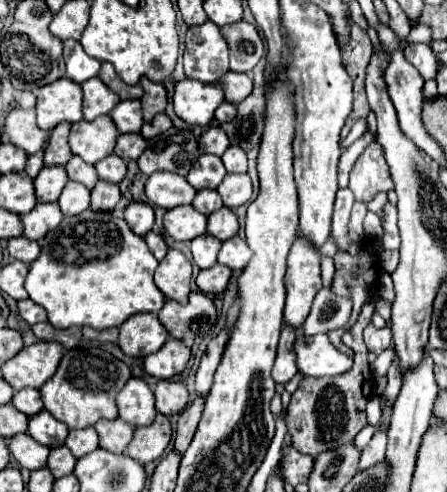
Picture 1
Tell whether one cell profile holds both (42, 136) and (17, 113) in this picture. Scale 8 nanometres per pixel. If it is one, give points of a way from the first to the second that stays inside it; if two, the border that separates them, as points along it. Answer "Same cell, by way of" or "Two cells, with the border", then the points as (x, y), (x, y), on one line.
Same cell, by way of (27, 128)

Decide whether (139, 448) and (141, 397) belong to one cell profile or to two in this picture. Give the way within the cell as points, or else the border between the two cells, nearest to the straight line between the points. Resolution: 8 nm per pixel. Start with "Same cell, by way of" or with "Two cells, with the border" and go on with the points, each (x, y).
Two cells, with the border (135, 427), (150, 426), (150, 424), (154, 422), (157, 413)

